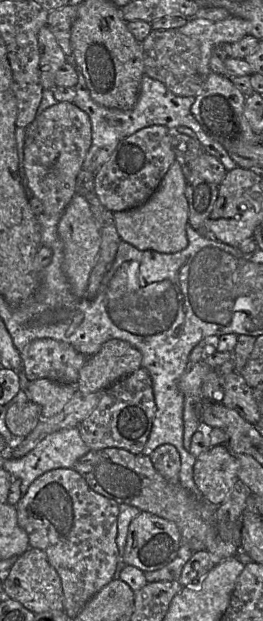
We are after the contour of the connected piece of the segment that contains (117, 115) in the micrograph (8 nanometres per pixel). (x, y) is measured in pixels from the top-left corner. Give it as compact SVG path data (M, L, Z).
M80 75L79 82L74 88L76 90L76 97L73 103L89 116L92 130L92 143L82 165L83 170L96 173L110 159L121 140L143 128L154 125L165 126L170 130L176 130L180 126L190 128L195 133L205 152L218 159L227 170L237 167L230 158L229 153L204 132L192 115L191 107L195 97L177 96L162 82L144 75L141 81L139 96L133 108L130 110L120 110L117 108L107 108L96 103L91 98L84 79Z

